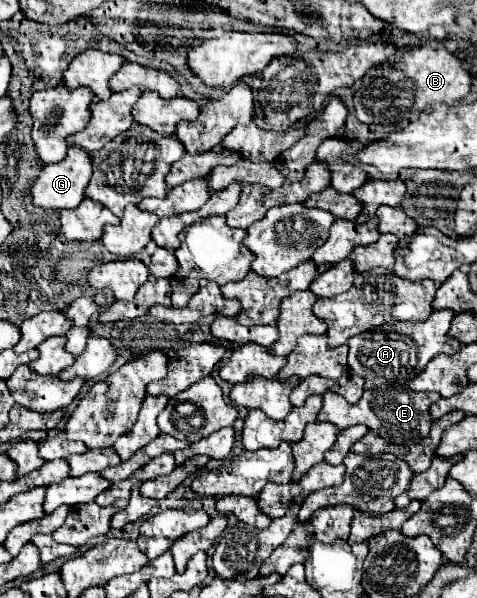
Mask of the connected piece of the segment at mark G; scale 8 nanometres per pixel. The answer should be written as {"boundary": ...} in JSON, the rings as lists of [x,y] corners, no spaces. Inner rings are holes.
{"boundary":[[[71,146],[65,160],[43,166],[39,178],[31,186],[33,204],[49,210],[77,208],[89,180],[91,156],[79,146]]]}

